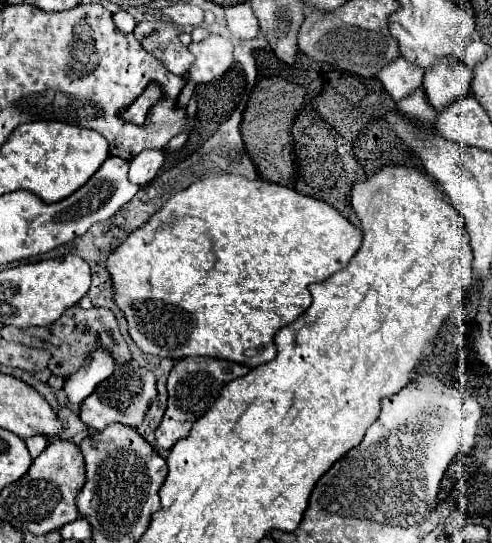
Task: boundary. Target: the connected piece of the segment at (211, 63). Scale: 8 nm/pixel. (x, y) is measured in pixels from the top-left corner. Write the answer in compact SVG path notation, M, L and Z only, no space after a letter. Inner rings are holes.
M209 35L201 43L191 43L189 51L195 55L195 61L189 69L189 77L193 83L219 79L233 63L233 45L229 39L219 35Z

